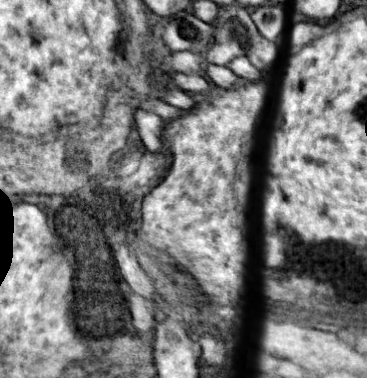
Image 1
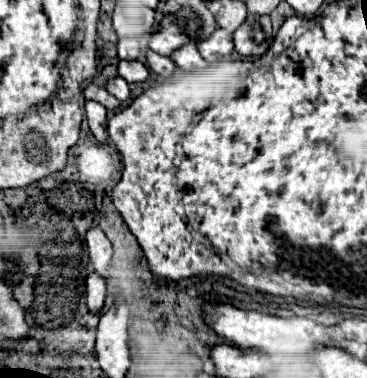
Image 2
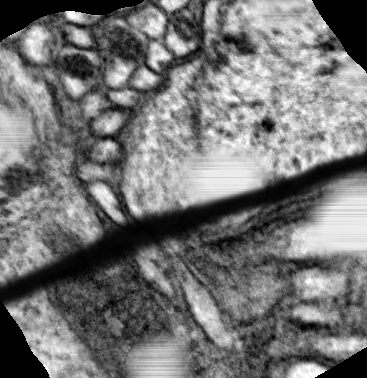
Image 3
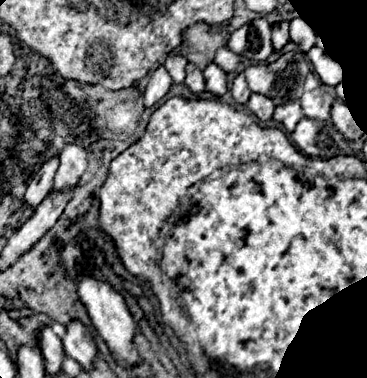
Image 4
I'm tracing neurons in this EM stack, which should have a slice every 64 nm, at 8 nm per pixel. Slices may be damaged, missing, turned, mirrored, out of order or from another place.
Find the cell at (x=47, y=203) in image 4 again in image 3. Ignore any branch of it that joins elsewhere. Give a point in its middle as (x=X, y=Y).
(x=203, y=306)

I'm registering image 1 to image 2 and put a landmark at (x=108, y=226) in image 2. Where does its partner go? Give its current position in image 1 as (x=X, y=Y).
(x=130, y=232)

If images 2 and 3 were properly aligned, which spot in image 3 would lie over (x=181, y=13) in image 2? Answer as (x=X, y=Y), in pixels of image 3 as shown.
(x=119, y=40)

